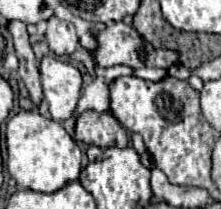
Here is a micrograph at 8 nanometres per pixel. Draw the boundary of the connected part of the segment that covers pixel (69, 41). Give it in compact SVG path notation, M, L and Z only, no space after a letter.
M51 16L47 20L47 32L45 32L47 44L53 54L63 56L63 54L73 54L77 48L77 32L71 22L59 20L57 16Z

